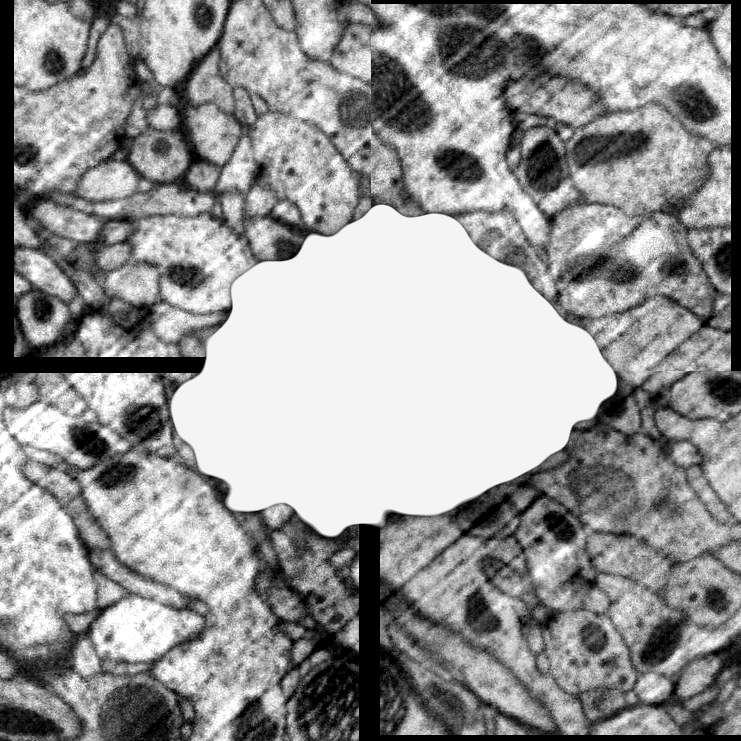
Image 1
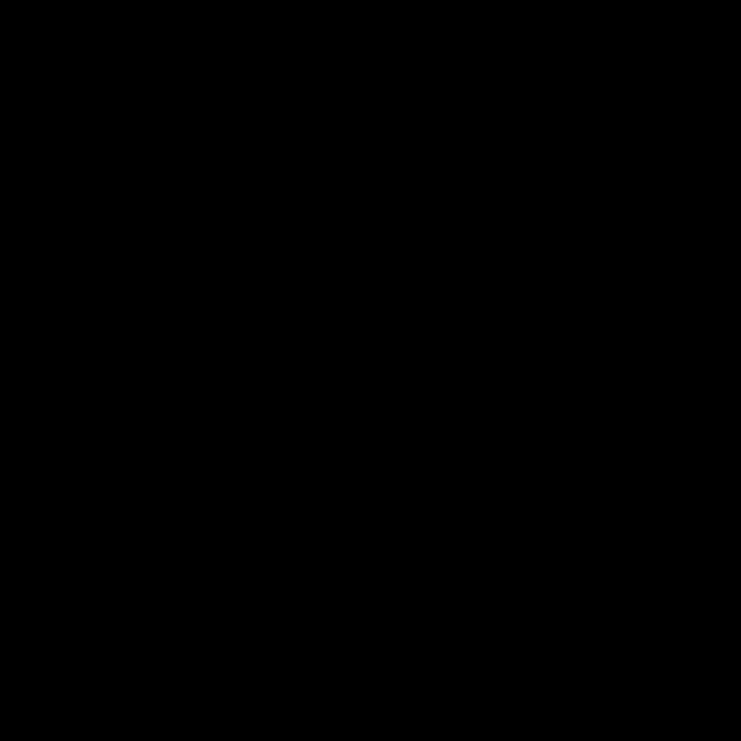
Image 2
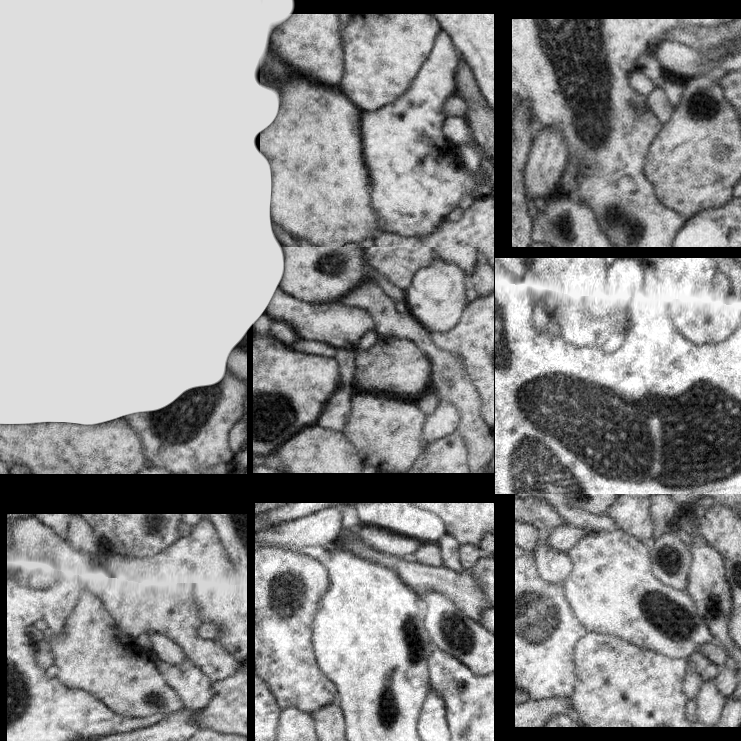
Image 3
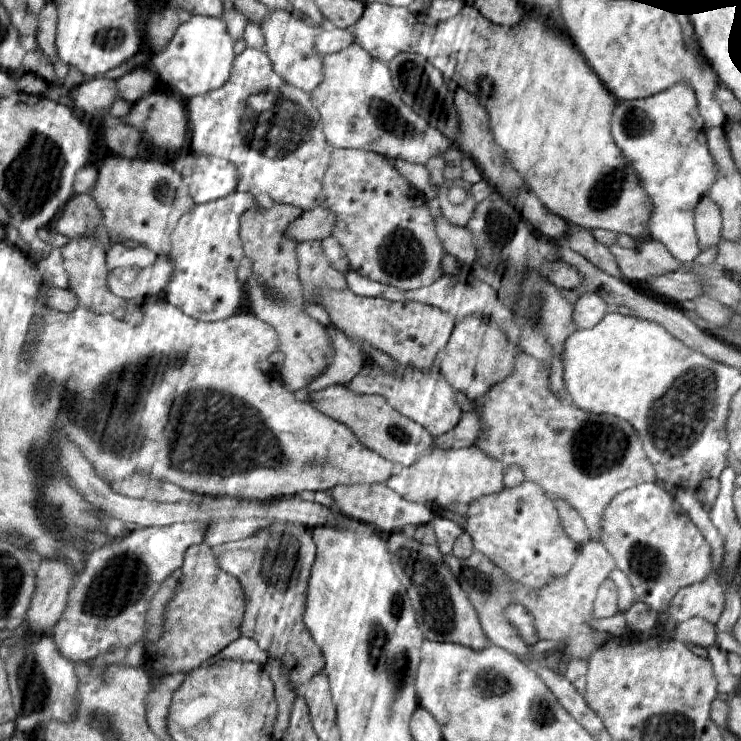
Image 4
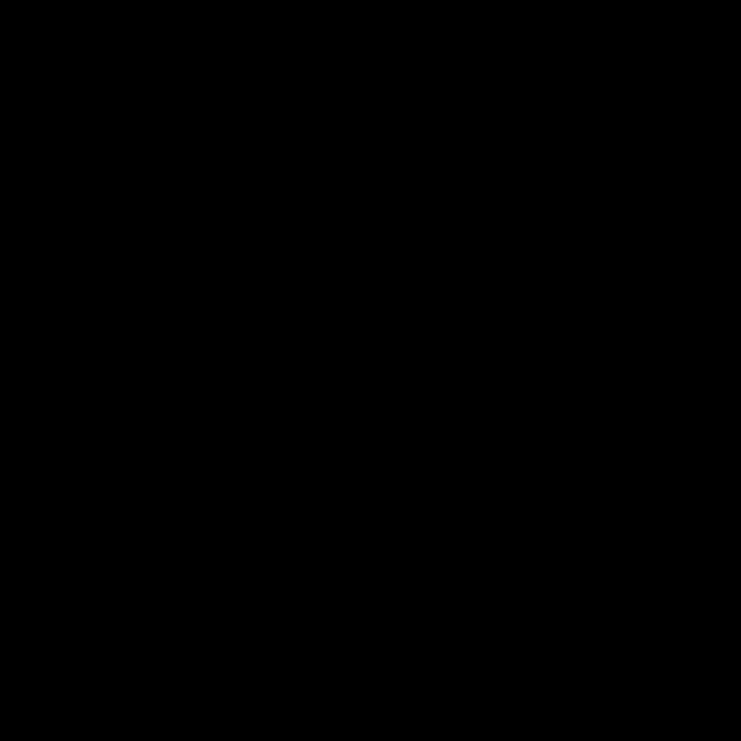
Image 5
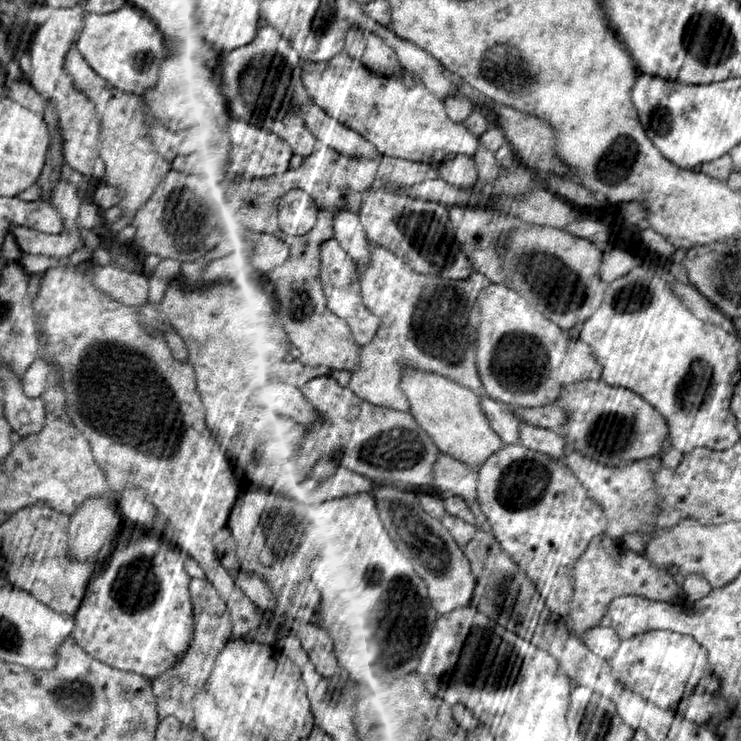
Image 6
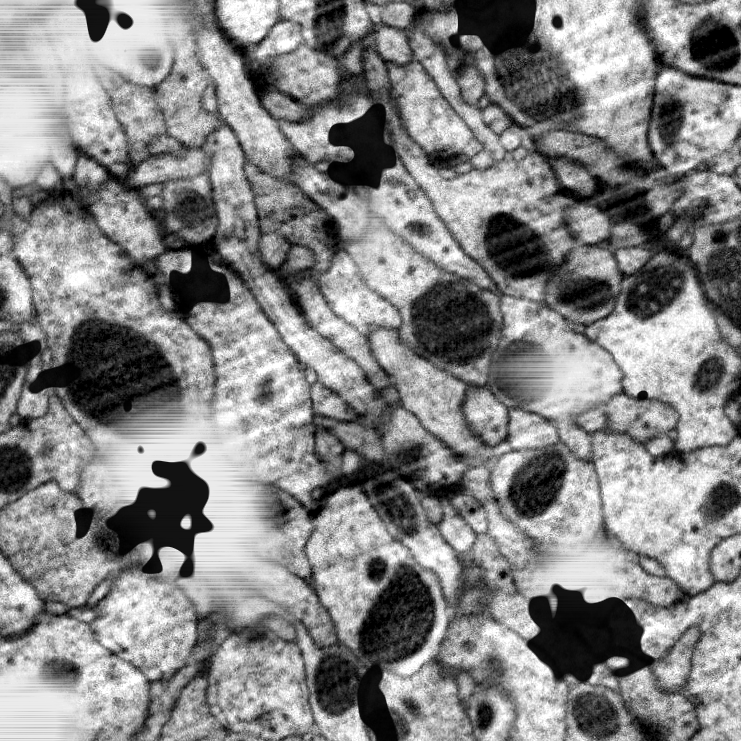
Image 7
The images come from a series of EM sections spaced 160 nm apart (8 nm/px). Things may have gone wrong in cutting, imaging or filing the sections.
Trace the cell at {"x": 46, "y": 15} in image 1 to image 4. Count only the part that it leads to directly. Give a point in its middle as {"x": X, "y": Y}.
{"x": 98, "y": 30}

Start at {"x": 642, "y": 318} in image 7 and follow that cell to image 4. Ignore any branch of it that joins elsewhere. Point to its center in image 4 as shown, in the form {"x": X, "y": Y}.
{"x": 678, "y": 400}

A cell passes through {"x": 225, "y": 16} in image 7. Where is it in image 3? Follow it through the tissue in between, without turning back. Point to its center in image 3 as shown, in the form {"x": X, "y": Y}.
{"x": 436, "y": 300}

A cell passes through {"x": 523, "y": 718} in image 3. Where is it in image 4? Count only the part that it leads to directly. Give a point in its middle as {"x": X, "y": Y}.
{"x": 317, "y": 225}

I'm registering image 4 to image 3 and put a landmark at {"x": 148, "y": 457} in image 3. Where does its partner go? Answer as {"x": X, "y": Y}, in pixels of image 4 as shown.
{"x": 635, "y": 477}

